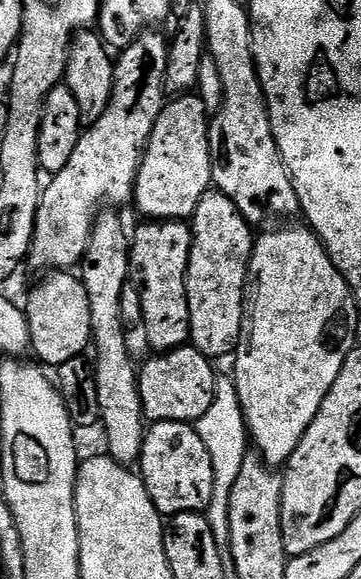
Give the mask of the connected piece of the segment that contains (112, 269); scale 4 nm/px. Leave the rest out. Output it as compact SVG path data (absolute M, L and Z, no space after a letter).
M101 212L93 220L93 231L85 249L85 257L79 266L81 283L87 288L87 300L91 300L92 349L97 349L95 377L101 409L100 425L105 426L105 442L110 458L122 464L133 464L141 457L141 445L145 439L147 419L141 413L141 393L137 391L138 367L129 359L129 342L125 339L127 327L119 312L119 296L130 281L129 247L131 238L121 231L116 213Z

